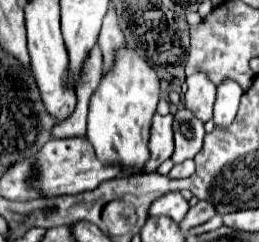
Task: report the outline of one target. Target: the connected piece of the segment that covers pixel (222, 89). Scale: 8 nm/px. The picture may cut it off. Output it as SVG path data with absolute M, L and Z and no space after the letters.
M223 81L217 87L217 99L215 99L215 115L213 115L213 123L215 127L225 129L227 125L231 125L231 121L235 119L237 107L239 107L239 99L241 99L243 91L235 81Z

